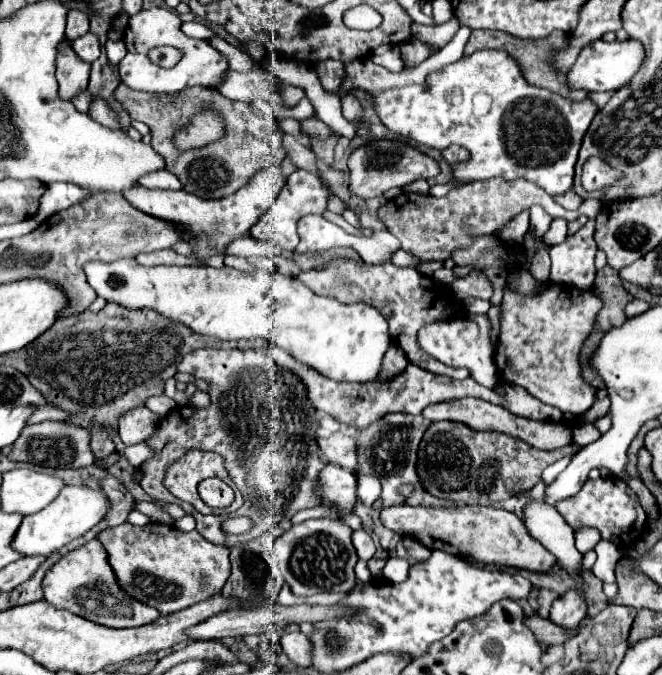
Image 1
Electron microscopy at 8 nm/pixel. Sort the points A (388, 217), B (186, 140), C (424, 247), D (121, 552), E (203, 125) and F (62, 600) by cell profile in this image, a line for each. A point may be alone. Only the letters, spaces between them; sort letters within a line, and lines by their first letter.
A C
B E
D
F

